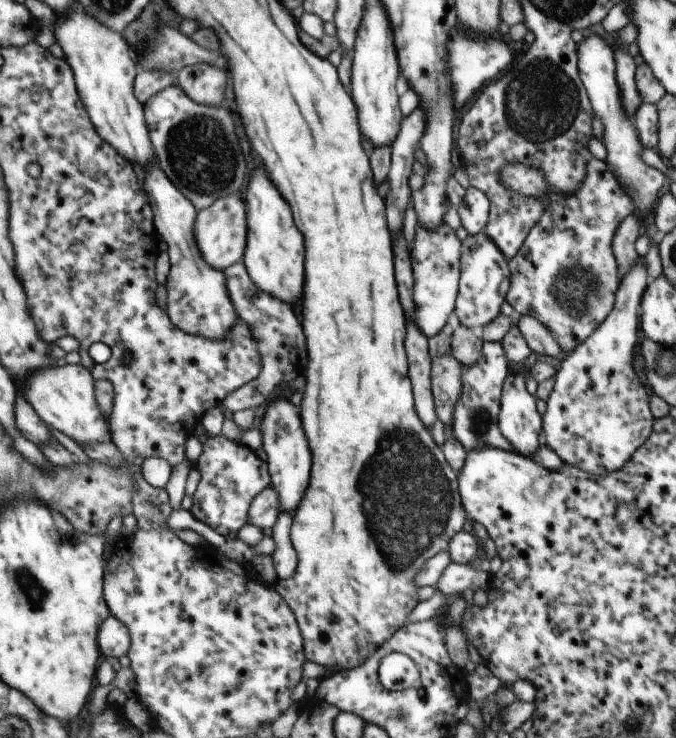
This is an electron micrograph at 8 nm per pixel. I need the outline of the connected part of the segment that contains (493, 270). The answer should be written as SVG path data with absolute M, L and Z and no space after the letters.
M479 232L475 236L467 236L461 242L461 280L459 280L459 294L455 300L455 314L461 322L461 326L467 326L469 330L481 332L483 326L487 326L495 316L499 316L499 306L505 302L505 296L511 286L511 270L507 266L507 256L501 254L501 248L489 240L485 232Z

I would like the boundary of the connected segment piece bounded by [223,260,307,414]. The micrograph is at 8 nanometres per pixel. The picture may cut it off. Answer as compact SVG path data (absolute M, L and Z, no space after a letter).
M243 260L225 272L227 272L227 282L229 282L229 292L235 302L235 308L239 310L241 322L251 326L255 340L259 340L259 350L261 350L261 358L263 358L261 376L255 382L249 382L247 386L235 390L235 394L229 394L227 400L223 402L223 406L235 414L235 412L259 408L265 400L271 400L271 396L277 394L275 392L277 388L283 390L285 384L291 384L293 380L297 380L299 374L303 374L303 370L305 370L307 354L305 354L305 340L303 340L301 324L299 324L299 318L293 312L293 308L289 304L261 292L253 284L253 278Z

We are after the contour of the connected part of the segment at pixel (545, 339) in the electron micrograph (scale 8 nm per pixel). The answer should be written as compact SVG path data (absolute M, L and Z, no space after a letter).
M517 316L515 326L523 336L525 344L529 344L531 352L545 356L557 356L561 352L559 342L553 338L553 334L533 316Z

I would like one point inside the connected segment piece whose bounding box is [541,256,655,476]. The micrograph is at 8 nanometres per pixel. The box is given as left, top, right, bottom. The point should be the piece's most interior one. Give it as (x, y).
(597, 416)

